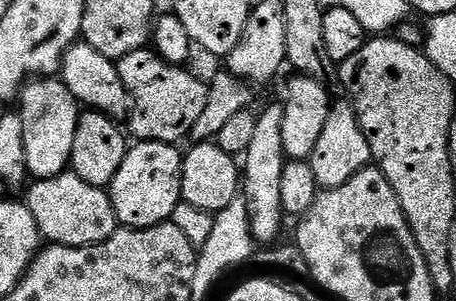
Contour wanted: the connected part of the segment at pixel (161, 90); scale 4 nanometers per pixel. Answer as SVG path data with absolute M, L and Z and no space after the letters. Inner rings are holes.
M147 48L128 52L128 56L117 59L120 80L124 80L124 88L130 93L130 125L129 133L135 139L144 142L181 143L189 139L196 119L204 113L204 104L208 104L209 85L201 82L194 74L181 65L166 62L153 49Z

